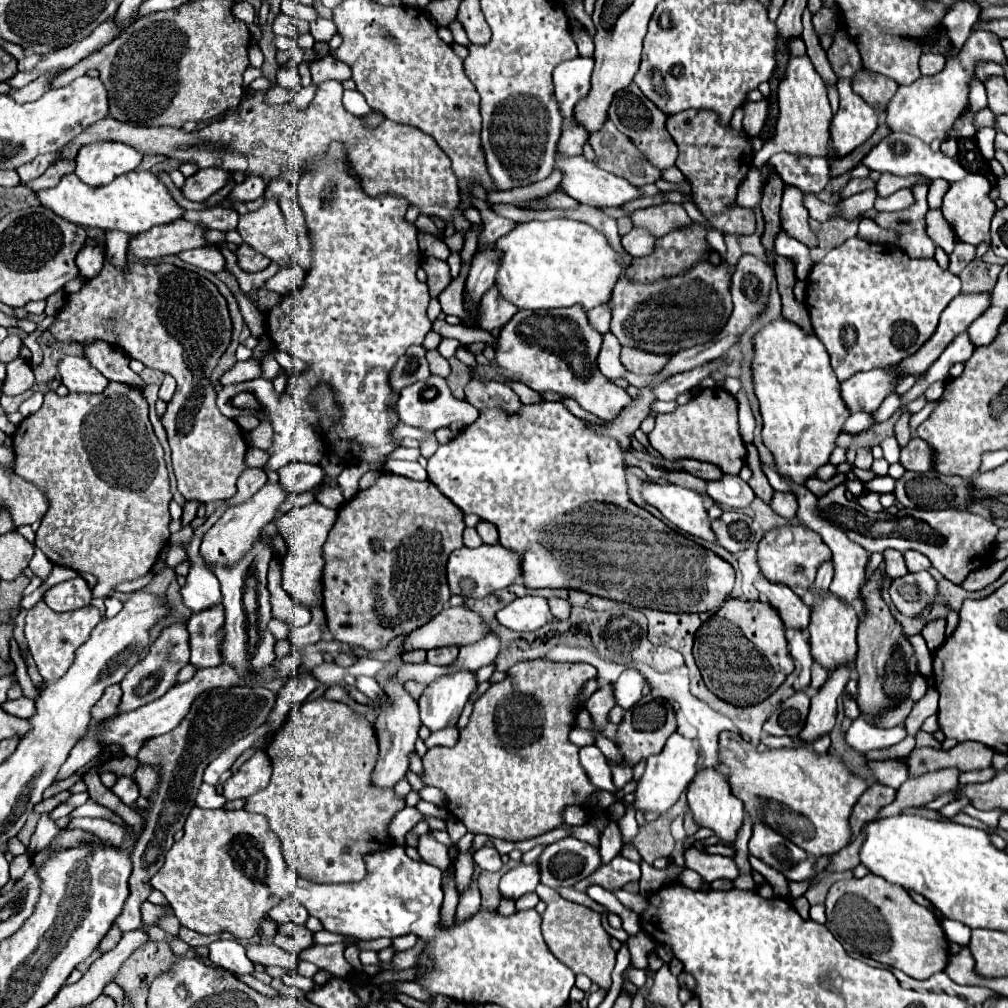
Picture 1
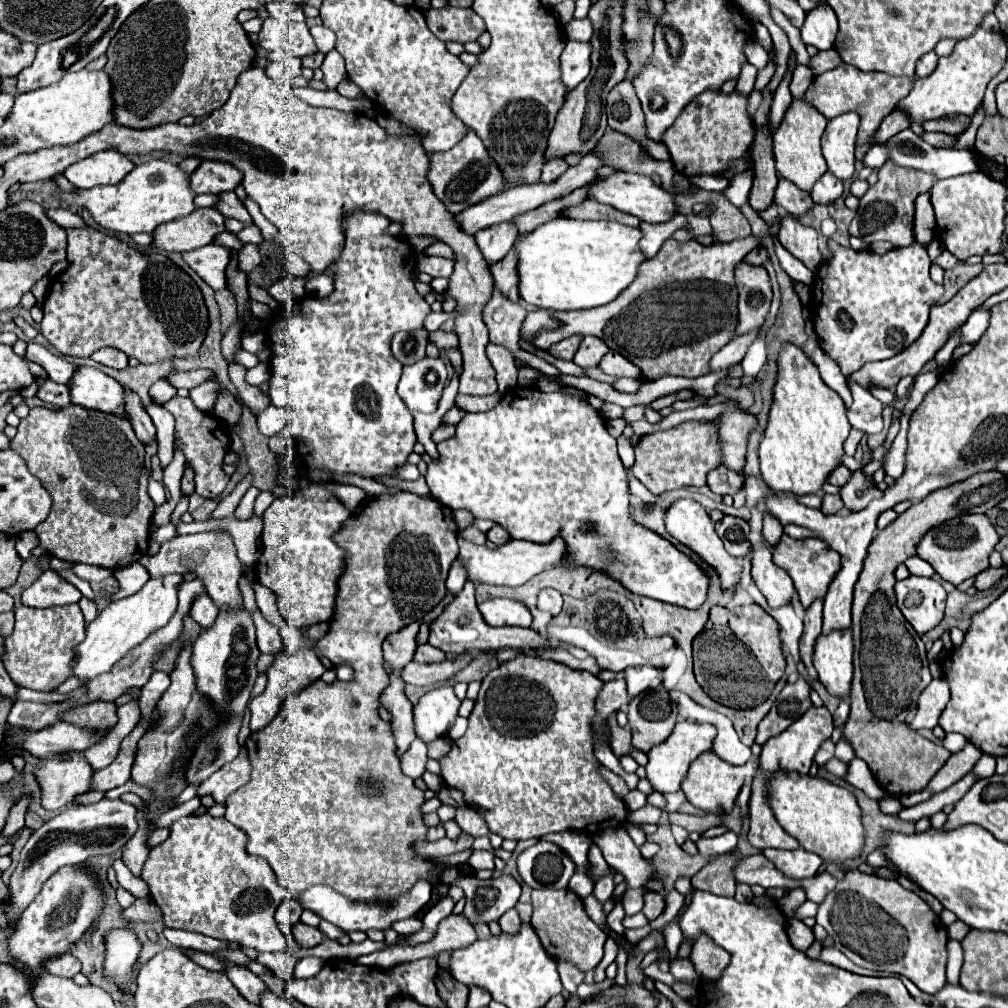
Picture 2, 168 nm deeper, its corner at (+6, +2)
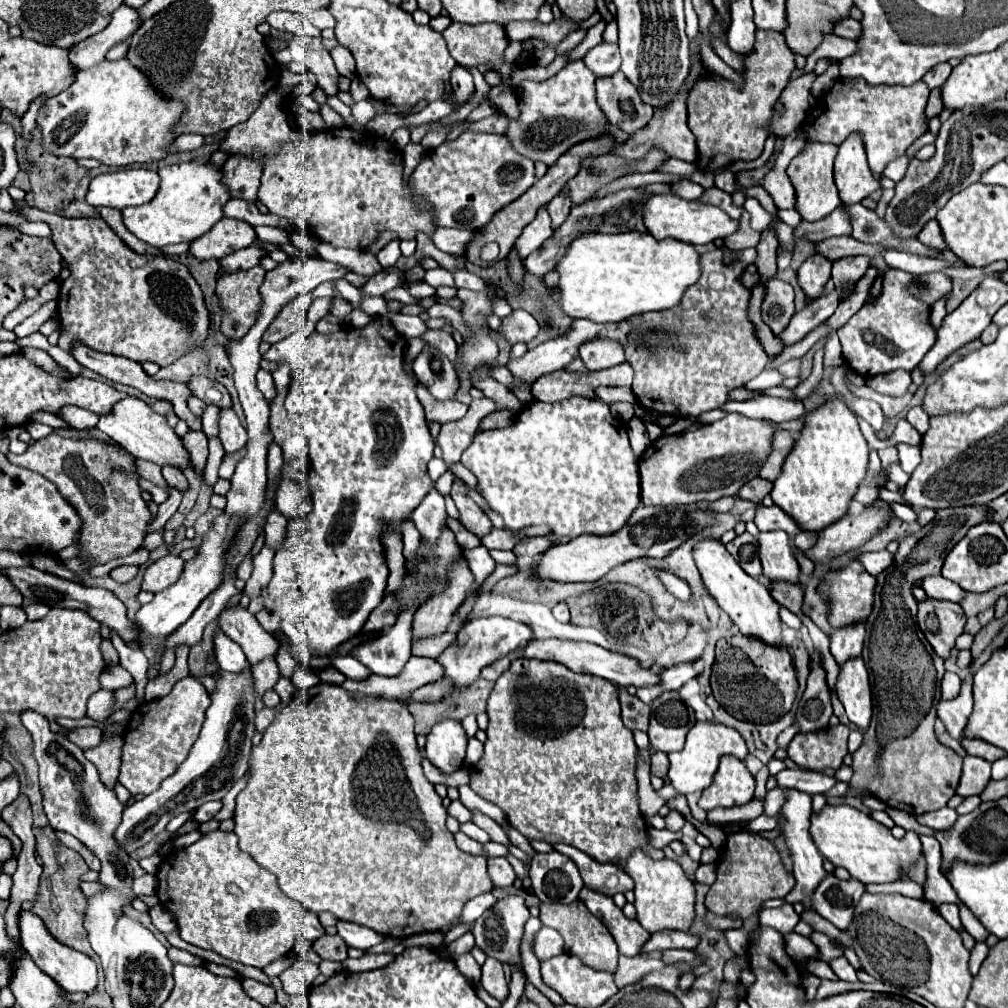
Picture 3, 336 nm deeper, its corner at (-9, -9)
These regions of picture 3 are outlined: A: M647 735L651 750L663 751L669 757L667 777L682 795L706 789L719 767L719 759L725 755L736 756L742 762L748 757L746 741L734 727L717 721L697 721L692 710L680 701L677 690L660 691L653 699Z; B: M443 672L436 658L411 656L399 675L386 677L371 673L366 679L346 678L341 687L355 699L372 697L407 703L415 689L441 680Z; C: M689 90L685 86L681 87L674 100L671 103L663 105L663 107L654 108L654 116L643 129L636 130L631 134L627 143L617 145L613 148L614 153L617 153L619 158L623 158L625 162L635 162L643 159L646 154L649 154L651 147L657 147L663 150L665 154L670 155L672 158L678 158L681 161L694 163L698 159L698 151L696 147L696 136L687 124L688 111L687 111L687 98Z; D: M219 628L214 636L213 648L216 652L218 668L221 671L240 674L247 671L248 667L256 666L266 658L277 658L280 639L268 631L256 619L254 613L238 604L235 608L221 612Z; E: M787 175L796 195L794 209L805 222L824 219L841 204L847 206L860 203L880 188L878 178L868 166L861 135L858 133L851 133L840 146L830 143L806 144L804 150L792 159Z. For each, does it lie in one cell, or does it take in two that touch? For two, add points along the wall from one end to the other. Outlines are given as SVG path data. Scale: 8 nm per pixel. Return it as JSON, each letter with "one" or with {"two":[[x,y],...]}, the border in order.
{"A":{"two":[[697,721],[687,731],[683,746],[679,750],[668,754]]},"B":"one","C":"one","D":{"two":[[218,629],[240,647],[244,658],[250,664]]},"E":{"two":[[838,146],[832,164],[832,173],[833,183],[841,203]]}}

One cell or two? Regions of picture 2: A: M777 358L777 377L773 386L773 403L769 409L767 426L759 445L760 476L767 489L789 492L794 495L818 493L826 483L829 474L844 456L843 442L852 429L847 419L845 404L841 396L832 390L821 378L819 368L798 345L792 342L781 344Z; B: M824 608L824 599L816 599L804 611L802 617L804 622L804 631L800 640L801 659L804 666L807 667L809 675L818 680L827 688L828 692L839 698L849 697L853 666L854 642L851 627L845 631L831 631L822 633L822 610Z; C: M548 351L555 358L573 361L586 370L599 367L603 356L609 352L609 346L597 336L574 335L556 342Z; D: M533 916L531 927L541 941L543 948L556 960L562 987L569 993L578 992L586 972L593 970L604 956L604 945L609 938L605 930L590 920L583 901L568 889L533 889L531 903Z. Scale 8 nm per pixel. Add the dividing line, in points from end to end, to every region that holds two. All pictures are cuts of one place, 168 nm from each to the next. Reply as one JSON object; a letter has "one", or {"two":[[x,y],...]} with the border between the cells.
{"A":"one","B":{"two":[[822,633],[813,644],[811,656],[811,664],[817,677]]},"C":{"two":[[584,335],[577,348],[572,360]]},"D":{"two":[[556,961],[558,959],[571,961],[584,973]]}}

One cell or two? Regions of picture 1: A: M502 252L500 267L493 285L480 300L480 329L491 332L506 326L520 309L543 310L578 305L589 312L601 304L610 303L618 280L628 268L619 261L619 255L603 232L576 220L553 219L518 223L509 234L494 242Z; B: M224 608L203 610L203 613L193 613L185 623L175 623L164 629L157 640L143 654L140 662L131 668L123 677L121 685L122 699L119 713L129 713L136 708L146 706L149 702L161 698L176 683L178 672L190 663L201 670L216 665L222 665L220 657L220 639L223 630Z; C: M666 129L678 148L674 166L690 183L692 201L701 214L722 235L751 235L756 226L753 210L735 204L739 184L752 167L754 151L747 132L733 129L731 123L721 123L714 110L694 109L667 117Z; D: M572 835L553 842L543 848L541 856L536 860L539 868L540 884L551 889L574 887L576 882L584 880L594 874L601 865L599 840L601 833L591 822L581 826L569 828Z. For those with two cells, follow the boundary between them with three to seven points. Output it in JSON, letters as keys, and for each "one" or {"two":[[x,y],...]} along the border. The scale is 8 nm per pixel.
{"A":{"two":[[496,285],[498,291],[506,299],[520,308]]},"B":{"two":[[185,622],[187,642],[189,662]]},"C":"one","D":{"two":[[572,835],[585,841],[597,847]]}}

